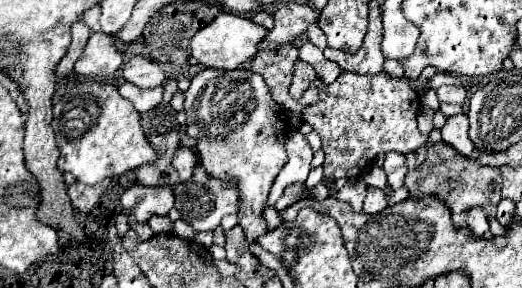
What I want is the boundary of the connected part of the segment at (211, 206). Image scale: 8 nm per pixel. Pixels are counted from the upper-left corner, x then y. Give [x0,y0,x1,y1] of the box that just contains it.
[175,163,237,231]

